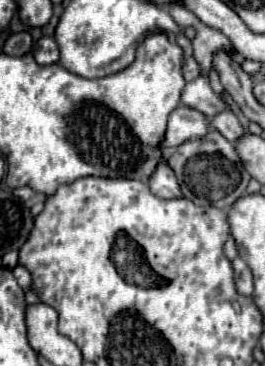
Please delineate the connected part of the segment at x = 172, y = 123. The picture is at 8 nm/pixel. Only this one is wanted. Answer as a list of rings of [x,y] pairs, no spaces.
[[[178,106],[168,116],[168,128],[166,128],[160,148],[174,148],[186,140],[202,138],[208,132],[208,126],[210,124],[204,114],[186,106]]]

